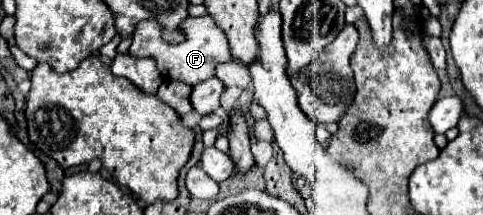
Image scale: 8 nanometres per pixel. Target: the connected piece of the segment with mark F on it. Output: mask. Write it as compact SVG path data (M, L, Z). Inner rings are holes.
M188 16L182 20L182 24L178 28L182 30L184 40L178 44L170 44L162 38L162 26L156 18L142 20L142 22L138 22L138 26L134 30L134 42L128 52L138 58L152 58L158 64L158 70L164 78L186 82L190 86L196 86L196 84L212 78L218 64L230 62L232 54L230 54L228 38L224 38L224 32L212 22L210 16L200 16L200 18Z

